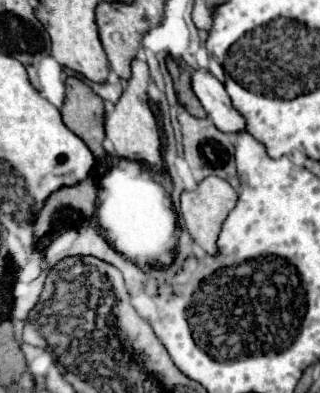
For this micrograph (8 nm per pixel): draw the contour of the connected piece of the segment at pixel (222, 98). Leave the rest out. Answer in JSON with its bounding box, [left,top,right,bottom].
[192,71,246,135]

